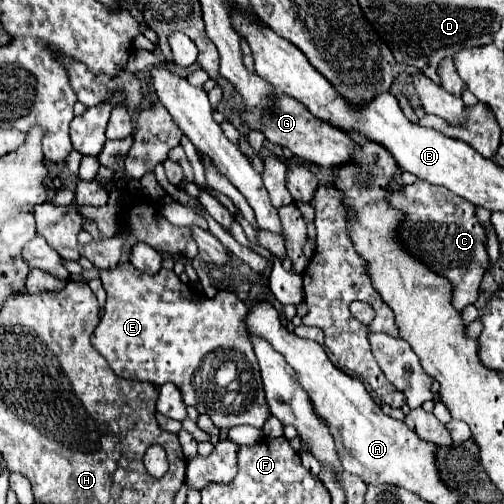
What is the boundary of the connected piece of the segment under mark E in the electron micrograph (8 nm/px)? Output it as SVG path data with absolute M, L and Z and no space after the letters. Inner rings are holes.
M120 262L114 270L102 270L100 280L108 298L100 324L92 334L92 346L106 358L118 376L150 382L154 386L162 386L166 382L176 384L182 392L184 404L194 406L200 414L206 414L220 430L238 424L248 424L254 428L262 428L266 424L270 418L270 408L264 398L260 368L244 322L250 308L234 292L220 290L214 298L206 298L184 284L172 270L162 268L158 274L150 276L138 272L130 262ZM224 362L236 364L236 378L226 388L220 388L216 384L216 372Z

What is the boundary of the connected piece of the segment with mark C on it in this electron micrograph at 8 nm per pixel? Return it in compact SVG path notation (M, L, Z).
M424 180L402 186L400 192L388 192L388 204L404 214L404 220L396 228L400 246L416 256L416 260L424 262L432 272L452 282L452 306L456 310L474 304L482 276L488 268L486 230L476 220L474 204L458 198L448 188L432 186Z

